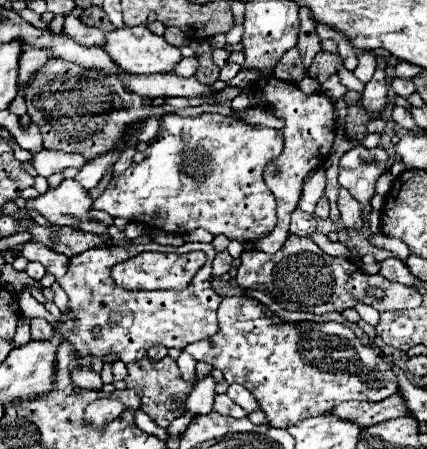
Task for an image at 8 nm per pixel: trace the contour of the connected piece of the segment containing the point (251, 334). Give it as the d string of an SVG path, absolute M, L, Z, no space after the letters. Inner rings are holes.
M242 295L242 297L222 297L218 307L218 325L220 331L214 337L192 343L186 347L186 351L196 361L200 359L204 363L210 363L212 367L218 367L228 383L244 385L254 395L258 407L264 411L272 427L296 425L298 421L322 415L334 405L350 399L382 401L394 395L398 389L398 379L394 371L378 357L380 351L368 349L348 327L340 323L316 323L310 321L306 313L302 313L298 327L292 323L272 323L270 319L264 317L262 305L256 299Z

